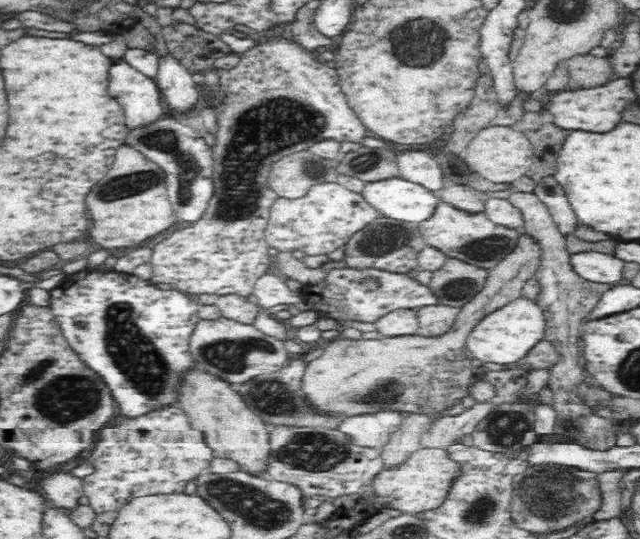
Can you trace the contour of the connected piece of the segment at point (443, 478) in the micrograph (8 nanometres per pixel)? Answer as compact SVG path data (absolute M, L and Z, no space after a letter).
M424 447L412 455L397 468L380 471L372 480L375 492L380 495L392 495L395 500L390 508L398 509L403 513L416 514L440 507L451 493L453 483L462 477L463 467L451 458L449 448Z

